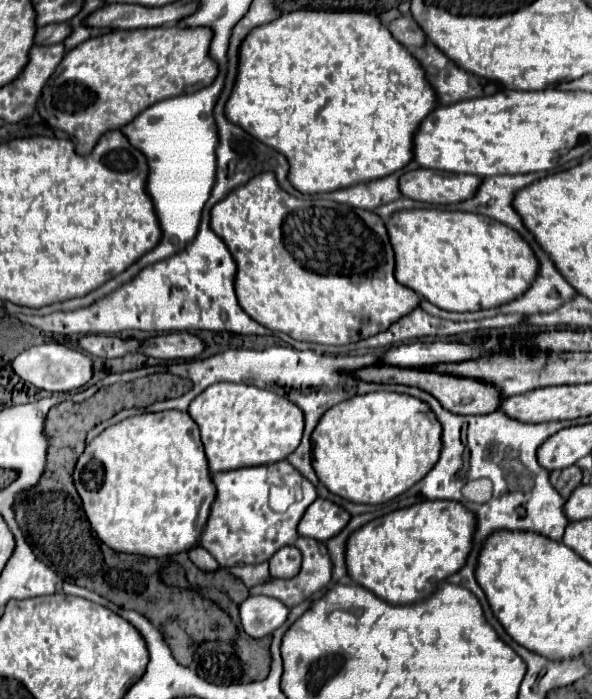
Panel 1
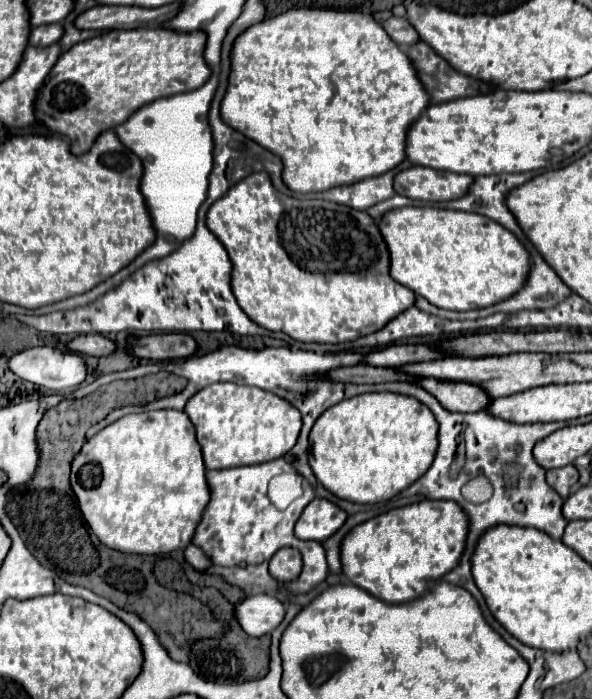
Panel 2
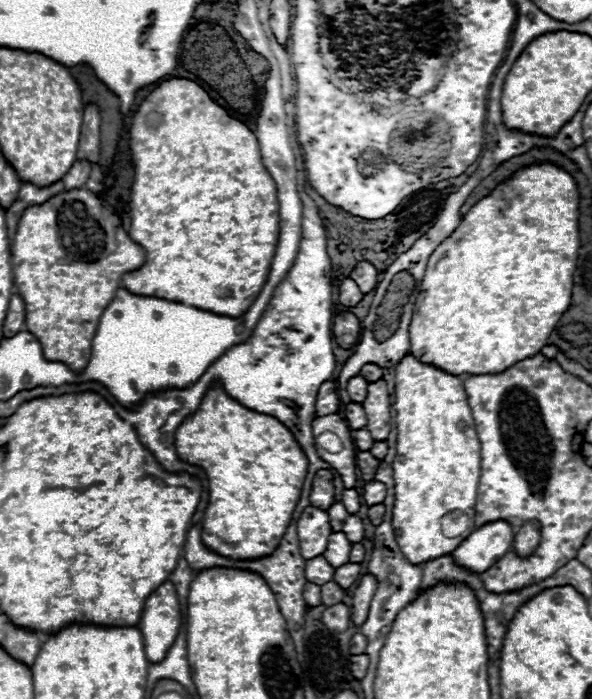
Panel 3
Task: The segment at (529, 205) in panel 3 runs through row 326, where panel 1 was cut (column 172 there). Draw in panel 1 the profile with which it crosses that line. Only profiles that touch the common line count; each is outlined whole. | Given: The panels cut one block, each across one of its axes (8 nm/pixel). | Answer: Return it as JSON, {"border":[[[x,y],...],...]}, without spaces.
{"border":[[[180,410],[148,412],[108,426],[90,444],[86,444],[86,450],[78,458],[74,468],[74,486],[82,498],[82,508],[92,530],[106,546],[116,552],[142,554],[150,558],[188,552],[196,546],[200,528],[206,524],[216,496],[196,422],[188,412]]]}

